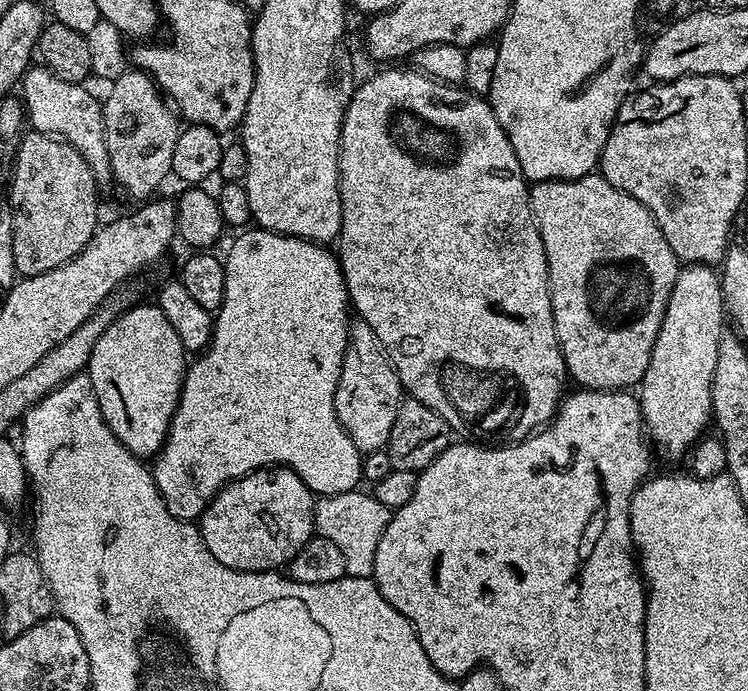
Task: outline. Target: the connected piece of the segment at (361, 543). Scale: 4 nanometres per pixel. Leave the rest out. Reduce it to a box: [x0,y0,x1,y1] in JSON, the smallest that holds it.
[314,491,390,578]

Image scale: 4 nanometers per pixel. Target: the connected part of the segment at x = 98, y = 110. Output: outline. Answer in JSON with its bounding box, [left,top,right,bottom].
[22,66,110,182]

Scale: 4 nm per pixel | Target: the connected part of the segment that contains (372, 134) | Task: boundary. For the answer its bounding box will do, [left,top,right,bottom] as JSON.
[338,66,566,445]

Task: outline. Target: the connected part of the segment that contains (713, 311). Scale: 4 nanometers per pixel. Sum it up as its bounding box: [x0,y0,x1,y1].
[638,264,726,460]

